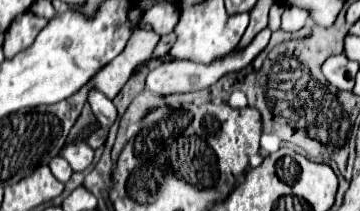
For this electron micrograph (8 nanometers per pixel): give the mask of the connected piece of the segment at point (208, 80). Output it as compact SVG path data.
M265 27L261 29L253 41L245 47L245 49L233 49L231 53L227 53L225 57L221 59L215 59L213 63L209 65L203 65L203 63L191 63L191 61L169 61L169 63L161 63L157 69L153 69L149 75L147 75L147 89L157 93L157 95L169 95L169 93L187 93L187 91L199 91L199 89L207 89L211 87L213 83L217 83L225 73L231 73L231 71L241 71L243 67L247 67L269 43L269 37L271 37L271 29Z

